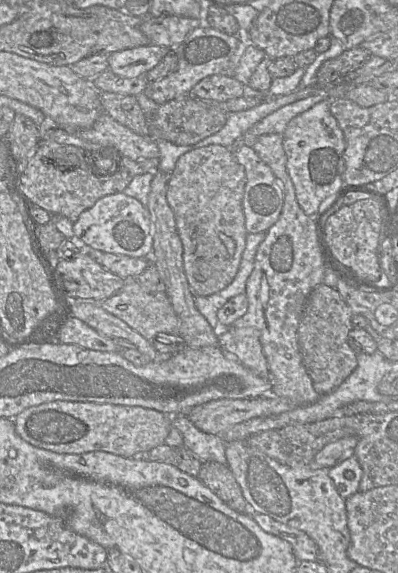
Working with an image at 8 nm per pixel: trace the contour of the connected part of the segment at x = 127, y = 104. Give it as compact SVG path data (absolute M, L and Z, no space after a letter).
M100 92L103 111L121 125L141 136L149 136L150 129L137 96Z

